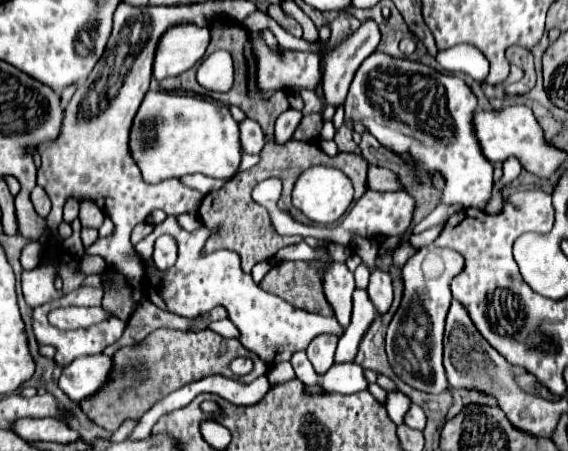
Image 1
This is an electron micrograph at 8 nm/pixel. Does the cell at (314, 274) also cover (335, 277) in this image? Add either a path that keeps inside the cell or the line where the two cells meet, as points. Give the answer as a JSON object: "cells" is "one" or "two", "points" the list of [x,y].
{"cells":"two","points":[[328,262],[329,269],[324,274],[323,287],[326,300],[334,309],[334,315]]}

